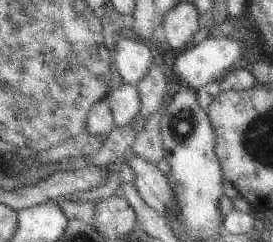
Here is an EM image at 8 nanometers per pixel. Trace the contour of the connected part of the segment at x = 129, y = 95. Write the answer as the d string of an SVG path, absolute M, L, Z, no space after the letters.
M125 84L107 96L117 127L125 126L139 114L141 103L137 87Z

